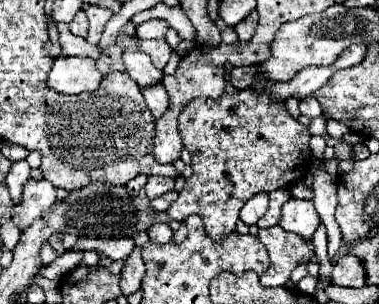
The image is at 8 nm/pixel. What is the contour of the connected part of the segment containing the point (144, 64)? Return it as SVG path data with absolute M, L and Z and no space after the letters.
M126 51L126 53L122 55L122 61L124 61L124 65L126 65L126 73L128 73L128 75L138 83L138 87L142 87L142 89L148 89L148 87L156 85L156 83L164 77L164 73L158 71L158 69L152 65L150 57L148 57L144 51Z

